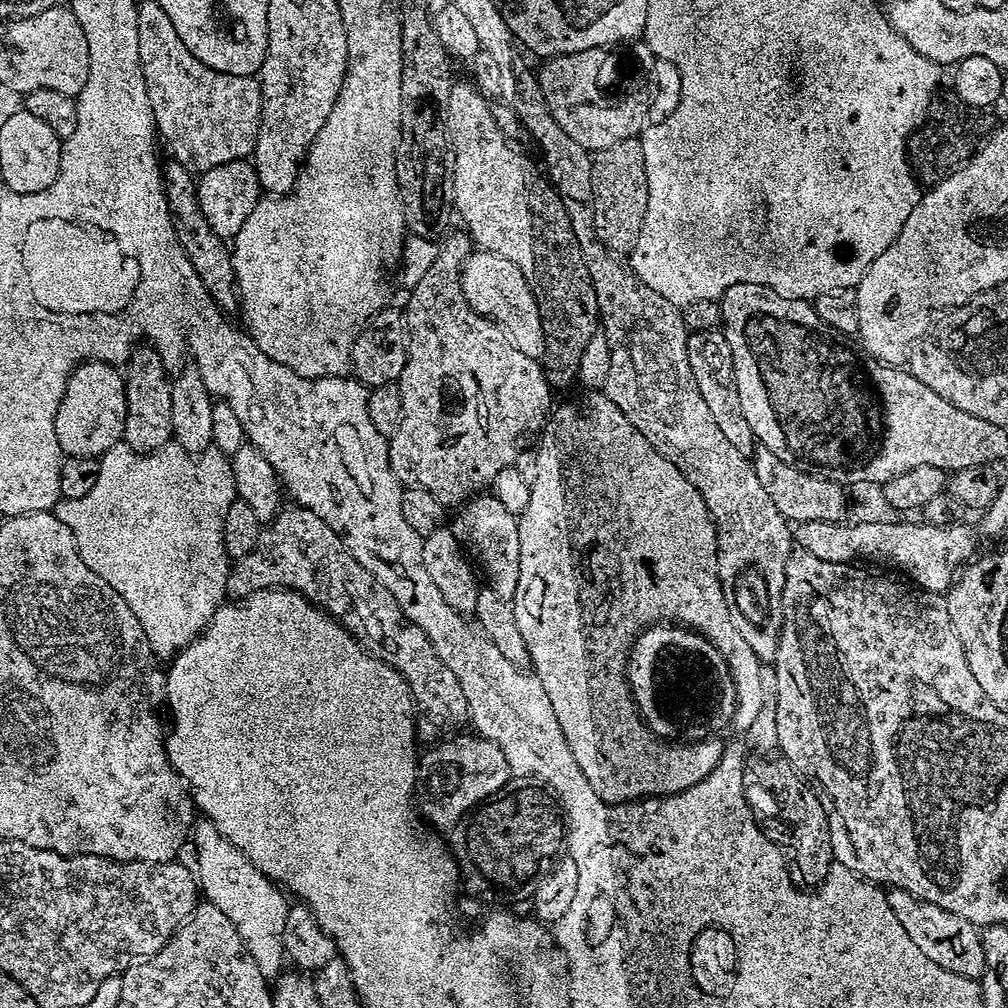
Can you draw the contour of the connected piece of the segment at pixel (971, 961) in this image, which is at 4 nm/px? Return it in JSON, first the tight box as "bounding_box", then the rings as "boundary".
{"bounding_box":[887,888,984,980],"boundary":[[[888,888],[887,908],[894,910],[894,918],[902,922],[902,930],[910,934],[914,946],[942,966],[942,970],[950,970],[950,974],[965,976],[971,980],[984,975],[984,942],[982,932],[977,925],[966,922],[966,918],[958,918],[958,914],[950,914],[950,910],[942,910],[942,906],[934,906],[934,902],[926,902],[914,894],[901,888]]]}

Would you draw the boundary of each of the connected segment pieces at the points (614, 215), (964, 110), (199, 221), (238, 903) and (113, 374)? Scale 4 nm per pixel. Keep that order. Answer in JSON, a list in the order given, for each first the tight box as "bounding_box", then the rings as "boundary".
[{"bounding_box":[590,136,648,253],"boundary":[[[631,136],[622,142],[614,142],[614,146],[606,146],[595,152],[592,156],[590,182],[592,183],[590,219],[594,236],[612,251],[609,253],[631,253],[633,246],[638,242],[638,234],[644,229],[648,209],[648,179],[639,139]]]},{"bounding_box":[906,90,994,185],"boundary":[[[948,90],[945,96],[940,94],[933,99],[928,108],[927,118],[908,137],[906,149],[908,163],[912,165],[913,173],[918,177],[921,185],[939,184],[965,160],[969,160],[994,127],[994,121],[988,115],[985,109],[975,108],[962,102],[962,98],[958,98],[952,90]]]},{"bounding_box":[162,159,238,313],"boundary":[[[169,159],[167,163],[168,165],[165,168],[163,165],[162,168],[162,179],[164,197],[172,215],[174,234],[178,238],[186,258],[190,258],[198,278],[202,278],[202,286],[206,286],[208,296],[214,298],[214,302],[220,307],[221,312],[235,313],[238,308],[238,289],[229,241],[225,237],[214,234],[214,230],[210,230],[210,222],[206,222],[206,218],[202,214],[202,206],[198,206],[197,177],[174,159]]]},{"bounding_box":[190,819,290,978],"boundary":[[[197,819],[190,840],[191,843],[196,843],[194,875],[203,899],[218,906],[218,910],[222,910],[222,914],[226,914],[226,918],[234,922],[234,930],[238,930],[238,938],[242,938],[258,970],[262,970],[266,978],[275,977],[281,971],[280,963],[285,963],[286,960],[283,927],[286,926],[290,907],[289,897],[270,877],[262,874],[262,870],[254,866],[254,862],[250,862],[250,858],[246,858],[242,850],[238,850],[238,846],[234,846],[225,836],[218,834],[214,822]]]},{"bounding_box":[54,360,126,456],"boundary":[[[85,360],[70,374],[66,382],[66,390],[62,394],[62,402],[58,406],[58,414],[54,418],[54,434],[58,434],[58,446],[65,456],[103,456],[110,446],[121,443],[126,426],[126,394],[125,379],[119,367],[104,364],[101,360]]]}]

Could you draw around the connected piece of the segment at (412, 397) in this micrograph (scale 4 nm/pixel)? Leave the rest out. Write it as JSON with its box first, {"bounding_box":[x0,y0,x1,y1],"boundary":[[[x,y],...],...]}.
{"bounding_box":[388,231,554,506],"boundary":[[[449,231],[443,237],[437,258],[431,263],[426,274],[419,279],[418,284],[407,293],[406,327],[408,330],[408,357],[406,358],[406,366],[402,366],[402,374],[398,381],[400,397],[402,398],[402,422],[398,426],[396,433],[388,440],[388,457],[390,458],[392,473],[395,474],[401,485],[429,491],[438,502],[445,506],[451,506],[451,504],[459,506],[465,500],[471,500],[473,496],[479,496],[485,490],[491,489],[498,470],[506,470],[513,467],[518,454],[522,454],[529,447],[528,439],[532,435],[535,437],[543,429],[544,425],[547,424],[550,409],[554,404],[554,399],[552,400],[554,392],[548,383],[548,379],[544,377],[541,361],[534,358],[526,358],[526,354],[522,354],[522,350],[515,348],[503,328],[498,327],[493,320],[488,320],[482,314],[475,312],[466,302],[466,298],[462,294],[460,275],[464,269],[464,263],[474,251],[474,245],[472,237],[468,235],[467,231],[459,231]]]}

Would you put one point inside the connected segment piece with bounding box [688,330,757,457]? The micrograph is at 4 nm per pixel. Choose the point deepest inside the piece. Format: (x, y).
(710, 356)

